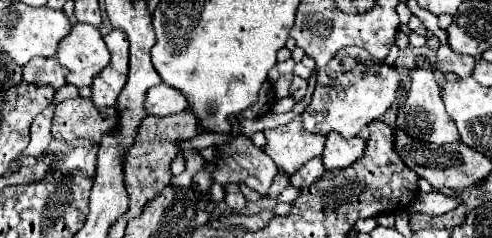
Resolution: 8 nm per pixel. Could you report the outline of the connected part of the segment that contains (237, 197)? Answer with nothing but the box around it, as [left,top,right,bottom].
[225,184,247,214]

